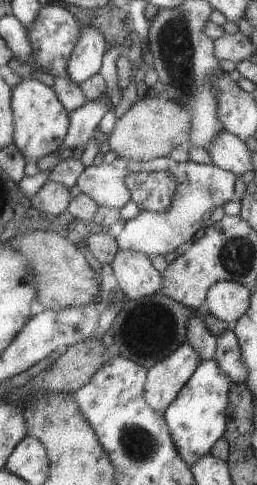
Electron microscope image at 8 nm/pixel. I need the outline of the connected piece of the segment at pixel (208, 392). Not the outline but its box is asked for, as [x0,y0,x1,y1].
[165,358,232,467]

